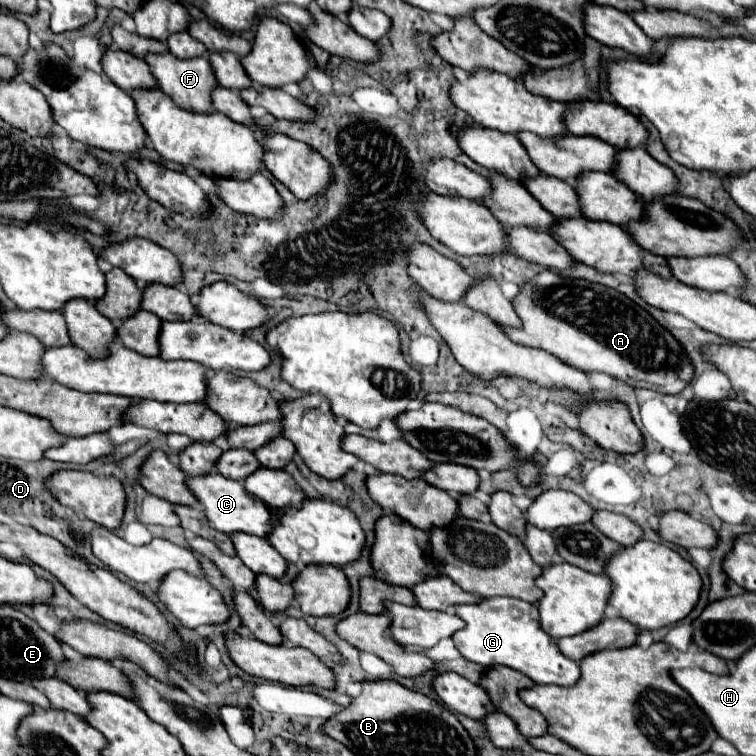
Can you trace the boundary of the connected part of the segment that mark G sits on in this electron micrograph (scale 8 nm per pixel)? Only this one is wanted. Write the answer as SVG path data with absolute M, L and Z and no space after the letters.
M494 597L482 599L482 603L458 605L454 613L466 621L466 627L452 635L456 649L464 659L480 663L482 667L506 665L512 667L534 683L544 685L574 685L580 677L580 667L576 661L570 661L560 653L556 641L546 635L538 621L538 609L534 603L512 599L512 597Z

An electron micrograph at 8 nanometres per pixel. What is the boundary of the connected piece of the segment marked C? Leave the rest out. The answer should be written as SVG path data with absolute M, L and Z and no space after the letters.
M212 471L212 473L200 475L200 477L186 475L186 485L194 493L198 503L202 505L210 525L216 531L222 531L226 535L244 531L244 533L252 533L258 537L266 537L268 531L272 529L272 521L274 521L272 509L266 503L262 503L260 499L256 501L254 495L248 495L248 491L242 487L240 481L226 479L224 475L218 475L218 471Z

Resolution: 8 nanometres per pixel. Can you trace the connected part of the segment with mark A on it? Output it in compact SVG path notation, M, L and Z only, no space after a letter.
M546 269L524 285L524 289L514 299L514 311L524 323L522 329L504 329L514 343L522 343L524 347L534 347L552 353L560 361L580 371L606 373L610 377L622 379L632 387L650 387L666 395L682 393L684 387L694 379L694 365L682 343L668 329L664 329L644 307L636 305L632 299L610 287L590 283L584 279L572 279Z

